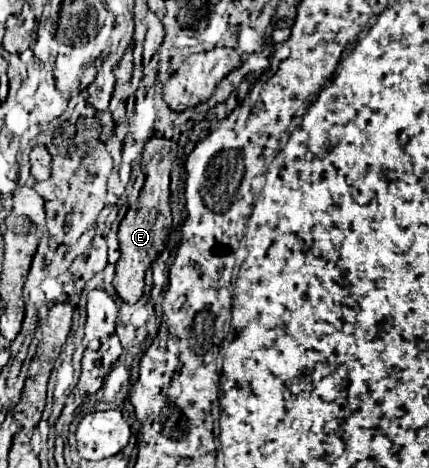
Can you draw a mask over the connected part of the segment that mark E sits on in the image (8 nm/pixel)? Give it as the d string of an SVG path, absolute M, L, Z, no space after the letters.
M169 141L161 151L149 157L145 167L145 185L141 189L139 201L129 207L118 229L119 249L121 259L117 261L117 273L113 279L113 285L127 303L135 303L143 295L143 277L149 269L149 265L155 261L155 257L163 251L163 243L167 239L165 229L171 227L171 207L169 207L169 173L171 165L177 157L177 143Z

